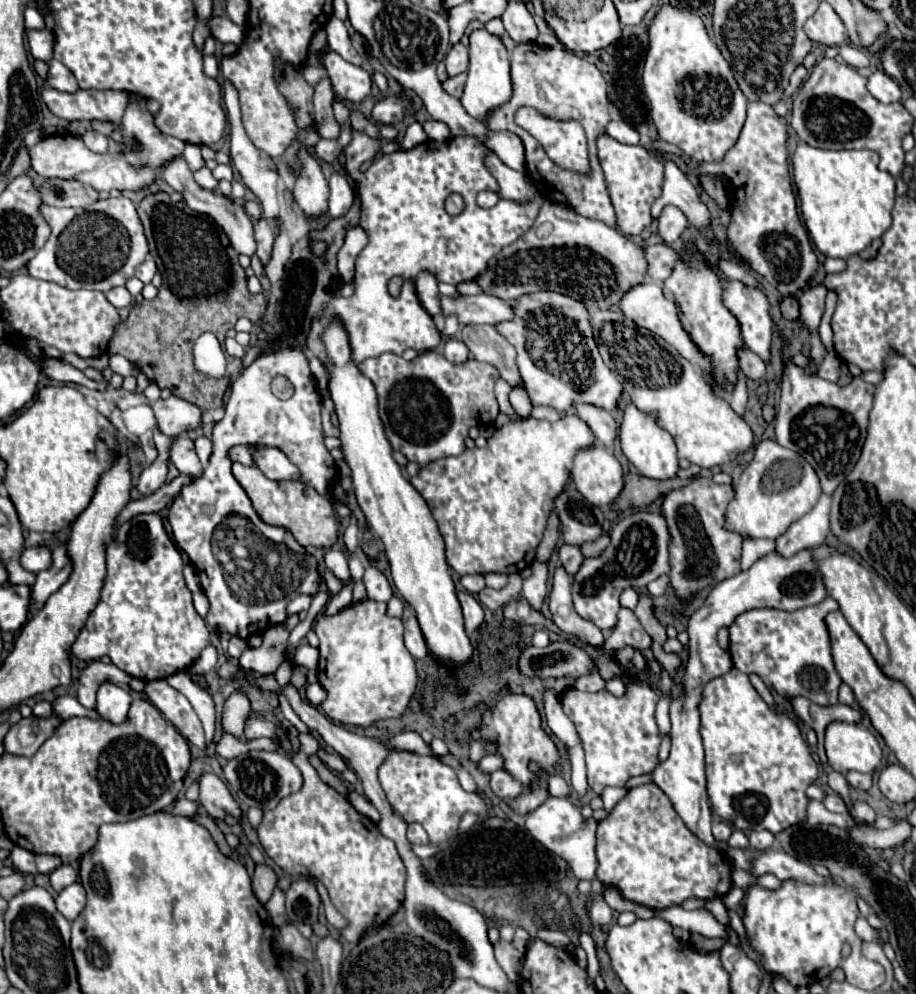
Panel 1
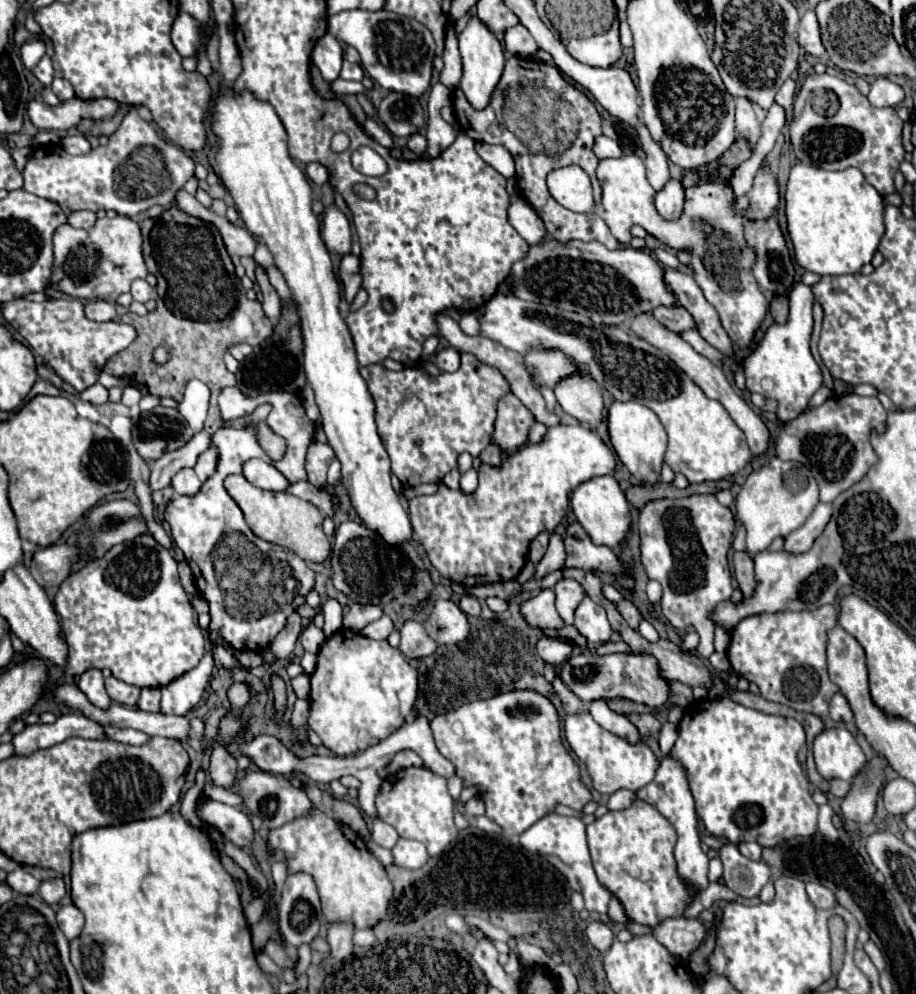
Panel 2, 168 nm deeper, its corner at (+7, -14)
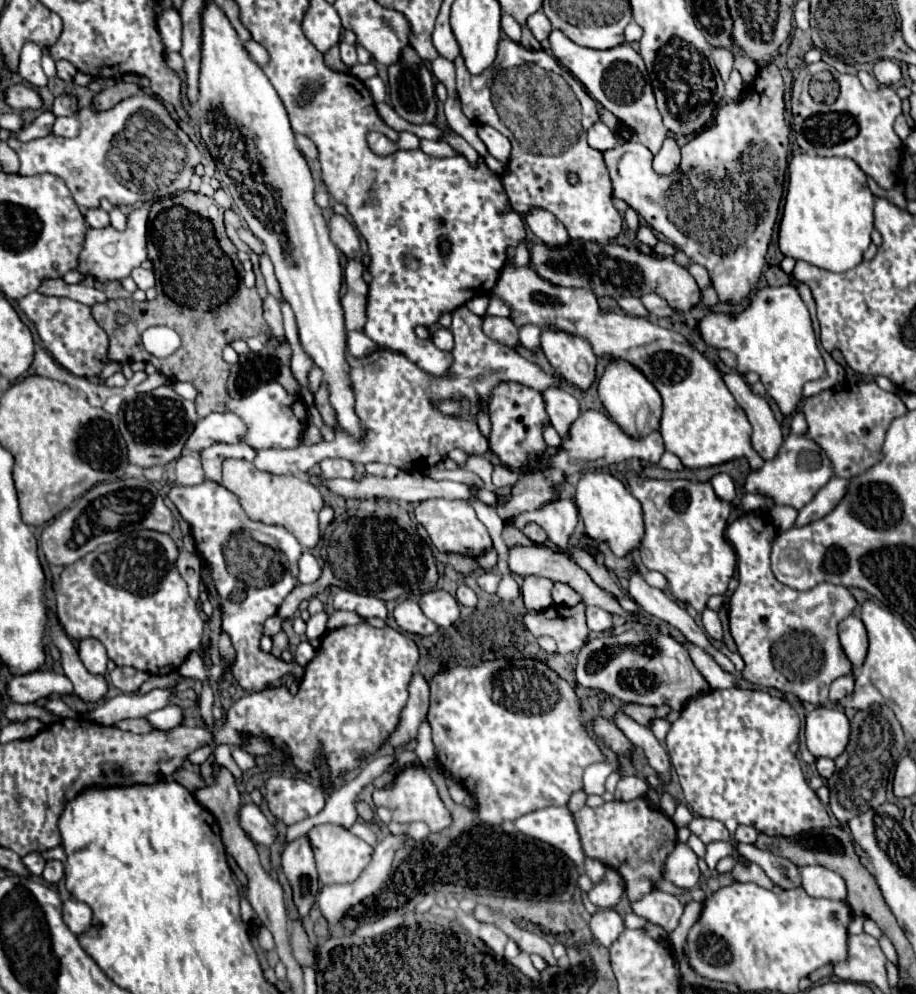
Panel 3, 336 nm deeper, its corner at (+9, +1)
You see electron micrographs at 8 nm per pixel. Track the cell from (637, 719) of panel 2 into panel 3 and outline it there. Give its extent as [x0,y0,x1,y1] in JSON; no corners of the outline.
[651,720,671,744]

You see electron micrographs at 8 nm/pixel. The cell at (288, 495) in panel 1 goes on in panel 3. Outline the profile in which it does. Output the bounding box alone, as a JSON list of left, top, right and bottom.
[223,458,323,548]

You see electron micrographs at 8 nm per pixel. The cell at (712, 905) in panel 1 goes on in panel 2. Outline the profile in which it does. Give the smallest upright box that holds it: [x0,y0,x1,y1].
[653,919,707,959]

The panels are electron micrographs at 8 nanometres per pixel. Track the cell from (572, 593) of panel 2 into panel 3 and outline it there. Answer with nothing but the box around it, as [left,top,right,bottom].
[553,582,581,606]

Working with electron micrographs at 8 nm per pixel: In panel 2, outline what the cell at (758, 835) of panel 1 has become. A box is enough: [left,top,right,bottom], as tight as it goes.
[739,843,761,861]

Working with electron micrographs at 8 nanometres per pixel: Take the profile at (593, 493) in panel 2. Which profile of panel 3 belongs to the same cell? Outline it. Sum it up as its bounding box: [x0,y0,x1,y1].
[575,472,645,558]

